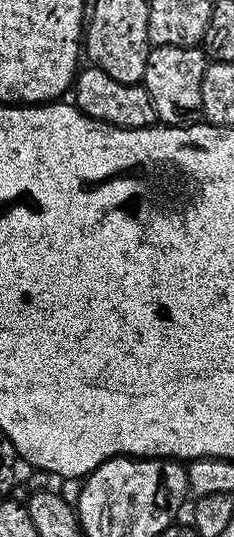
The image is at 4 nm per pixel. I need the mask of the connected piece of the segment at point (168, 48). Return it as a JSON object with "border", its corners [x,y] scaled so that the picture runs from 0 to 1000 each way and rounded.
{"border":[[[709,84],[650,88],[632,97],[624,136],[607,160],[658,188],[671,223],[701,233],[786,233],[855,214],[863,196],[863,143],[893,121],[893,108],[855,88]]]}

